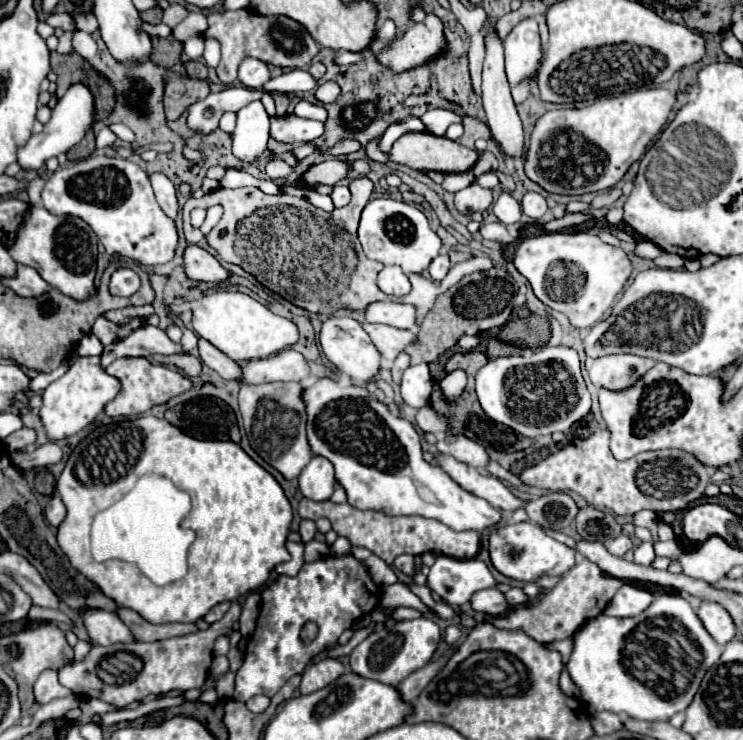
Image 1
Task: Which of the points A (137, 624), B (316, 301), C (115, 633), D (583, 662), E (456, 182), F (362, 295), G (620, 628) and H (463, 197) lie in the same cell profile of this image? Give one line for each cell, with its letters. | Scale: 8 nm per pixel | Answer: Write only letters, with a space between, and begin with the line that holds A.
A
B F
C
D G
E
H

